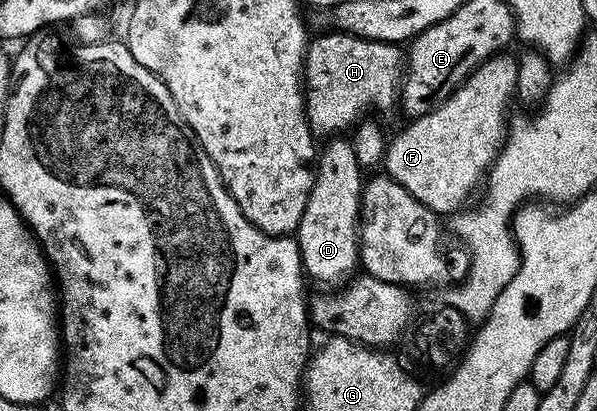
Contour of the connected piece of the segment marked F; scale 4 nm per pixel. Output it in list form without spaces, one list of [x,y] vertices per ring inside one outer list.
[[[495,54],[479,65],[466,78],[465,83],[454,90],[448,100],[408,124],[393,140],[387,142],[383,157],[385,174],[400,183],[414,199],[439,215],[453,214],[466,204],[472,190],[483,182],[489,168],[502,148],[508,129],[508,101],[513,99],[518,88],[518,63],[508,54]]]

